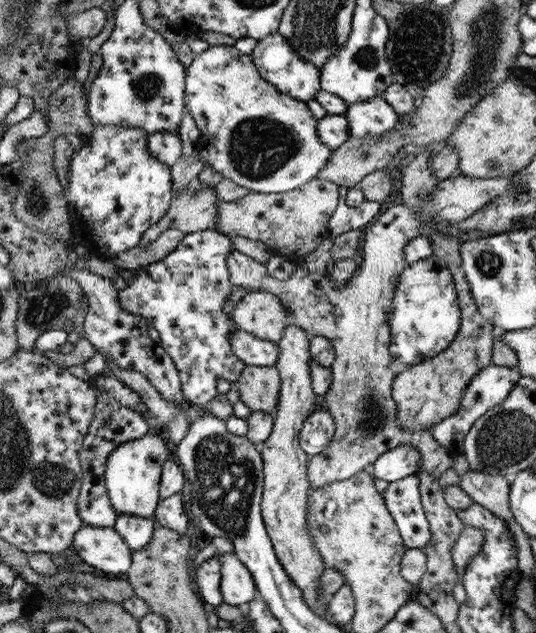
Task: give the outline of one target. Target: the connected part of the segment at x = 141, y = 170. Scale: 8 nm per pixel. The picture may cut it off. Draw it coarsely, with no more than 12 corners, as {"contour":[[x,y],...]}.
{"contour":[[95,123],[67,167],[91,256],[139,245],[171,167],[143,129]]}

